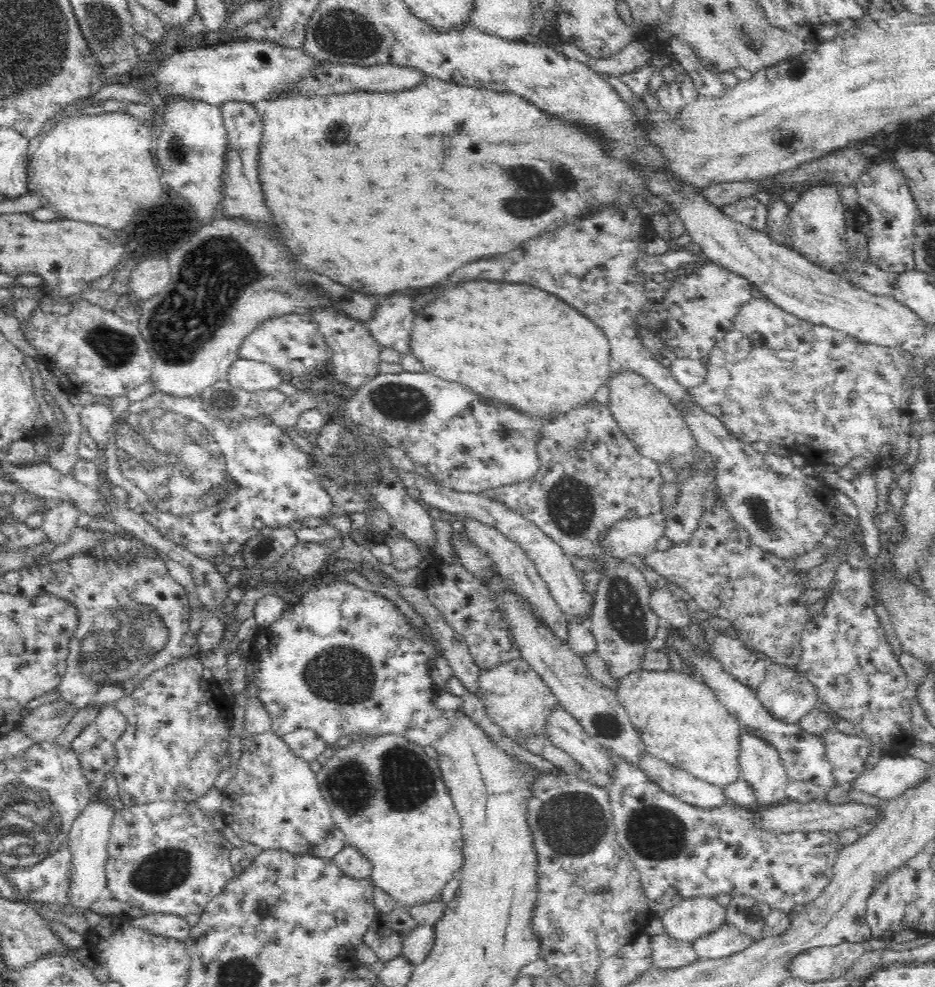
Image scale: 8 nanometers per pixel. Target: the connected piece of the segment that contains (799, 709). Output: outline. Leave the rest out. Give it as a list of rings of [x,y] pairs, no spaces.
[[[768,663],[764,680],[755,691],[775,717],[792,724],[819,706],[816,687],[806,675],[780,665]]]

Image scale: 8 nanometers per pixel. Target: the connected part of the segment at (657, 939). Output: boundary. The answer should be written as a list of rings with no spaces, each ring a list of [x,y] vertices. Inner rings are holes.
[[[668,933],[656,934],[649,938],[652,958],[656,967],[667,969],[681,967],[699,959],[692,943],[676,940]]]

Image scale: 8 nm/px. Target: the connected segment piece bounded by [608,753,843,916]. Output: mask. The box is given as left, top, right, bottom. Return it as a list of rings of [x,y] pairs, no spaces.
[[[613,753],[612,759],[616,763],[616,772],[608,792],[617,830],[616,840],[640,871],[642,894],[655,916],[665,913],[681,900],[696,896],[715,899],[718,894],[750,897],[761,906],[767,905],[768,910],[780,909],[788,913],[818,898],[830,884],[843,847],[840,842],[842,830],[794,831],[781,834],[780,842],[778,835],[755,826],[752,809],[728,803],[714,809],[686,804],[662,791],[660,785],[654,784],[638,766],[628,764]]]

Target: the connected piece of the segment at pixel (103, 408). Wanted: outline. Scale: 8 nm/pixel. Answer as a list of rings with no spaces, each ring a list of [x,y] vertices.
[[[92,402],[79,407],[79,423],[95,440],[102,452],[104,452],[108,431],[114,422],[114,412],[110,404]]]

